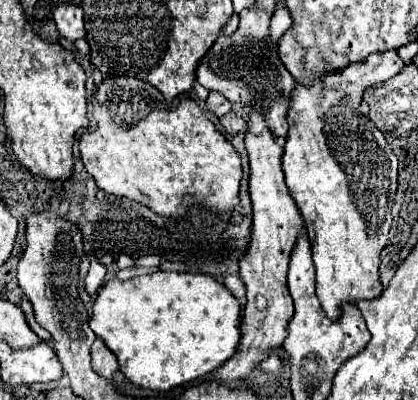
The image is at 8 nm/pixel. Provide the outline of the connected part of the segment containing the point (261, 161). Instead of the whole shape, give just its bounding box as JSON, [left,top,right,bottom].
[211,110,303,384]

